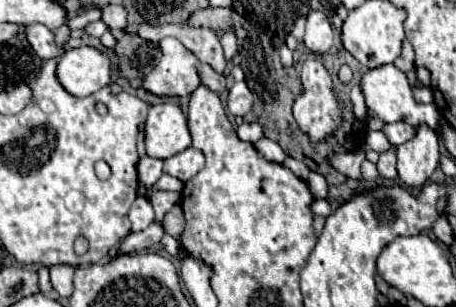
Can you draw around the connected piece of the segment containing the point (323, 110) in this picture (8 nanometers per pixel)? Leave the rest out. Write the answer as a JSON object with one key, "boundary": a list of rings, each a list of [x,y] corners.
{"boundary":[[[306,59],[302,63],[302,85],[304,85],[304,93],[296,99],[294,103],[294,117],[300,125],[300,129],[310,135],[312,141],[322,141],[326,139],[328,135],[332,135],[338,125],[340,125],[340,103],[334,95],[334,89],[332,89],[332,79],[328,75],[328,71],[324,69],[324,65],[320,61],[314,61],[314,59]]]}

